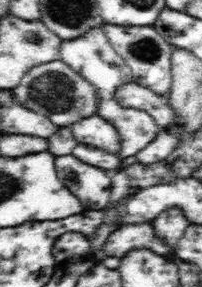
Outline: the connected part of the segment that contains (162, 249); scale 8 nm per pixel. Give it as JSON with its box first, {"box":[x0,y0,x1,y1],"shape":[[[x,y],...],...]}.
{"box":[102,222,171,257],"shape":[[[152,222],[127,225],[121,231],[115,231],[102,245],[102,252],[107,256],[123,257],[129,250],[147,248],[164,256],[171,249],[164,239],[154,234]]]}

